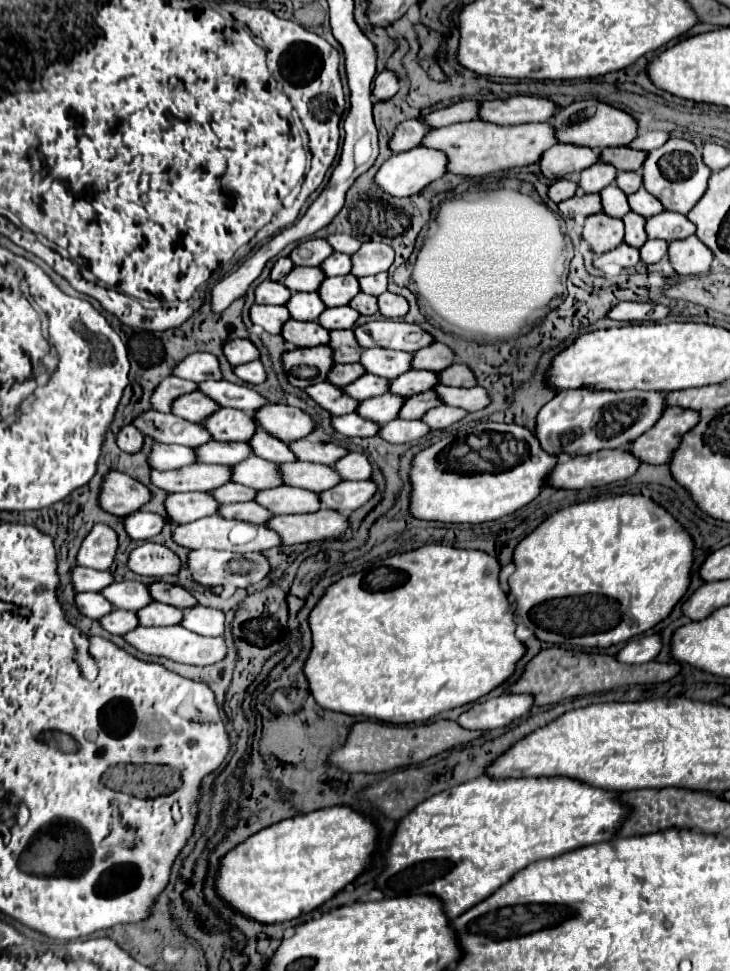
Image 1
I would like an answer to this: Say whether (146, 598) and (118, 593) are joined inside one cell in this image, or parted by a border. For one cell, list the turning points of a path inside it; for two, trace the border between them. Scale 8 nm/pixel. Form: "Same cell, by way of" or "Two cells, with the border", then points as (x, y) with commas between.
Same cell, by way of (132, 596)

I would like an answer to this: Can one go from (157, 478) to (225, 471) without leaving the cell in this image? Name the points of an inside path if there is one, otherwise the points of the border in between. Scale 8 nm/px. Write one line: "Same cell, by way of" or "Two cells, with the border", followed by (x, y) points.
Same cell, by way of (191, 475)

